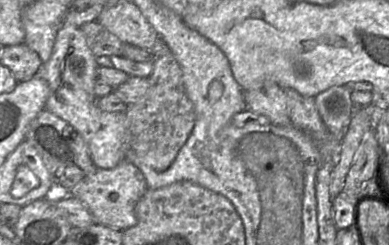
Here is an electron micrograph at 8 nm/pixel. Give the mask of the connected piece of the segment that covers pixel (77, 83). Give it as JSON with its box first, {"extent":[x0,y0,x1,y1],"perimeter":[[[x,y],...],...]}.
{"extent":[35,22,130,169],"perimeter":[[[68,22],[57,32],[51,57],[42,63],[35,76],[44,79],[49,86],[44,110],[62,118],[81,134],[97,168],[112,169],[126,160],[126,152],[130,150],[129,120],[125,112],[106,112],[97,106],[95,84],[99,67],[81,26]]]}

